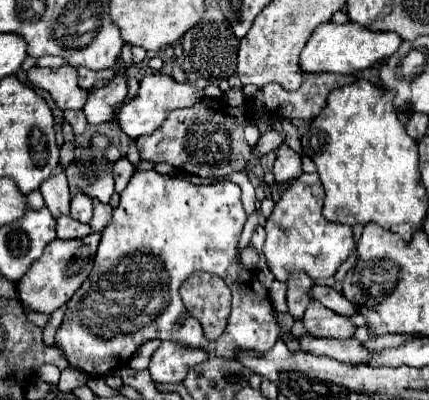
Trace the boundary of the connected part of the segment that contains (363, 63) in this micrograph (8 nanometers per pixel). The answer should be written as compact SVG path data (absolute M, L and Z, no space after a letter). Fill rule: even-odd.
M326 22L320 24L318 30L310 36L306 42L302 54L300 54L300 70L308 74L320 74L320 72L334 72L334 74L356 74L368 66L372 66L378 60L388 58L396 52L402 38L394 32L372 32L364 28L362 24L346 22Z

